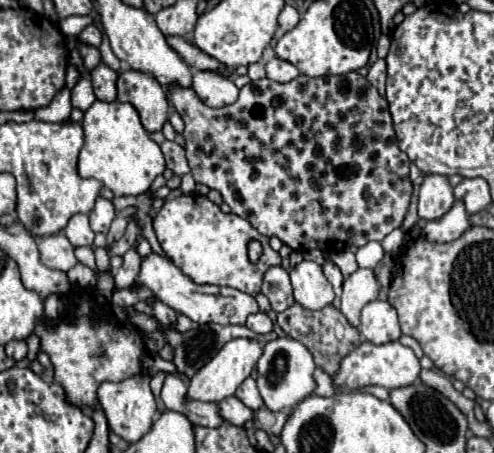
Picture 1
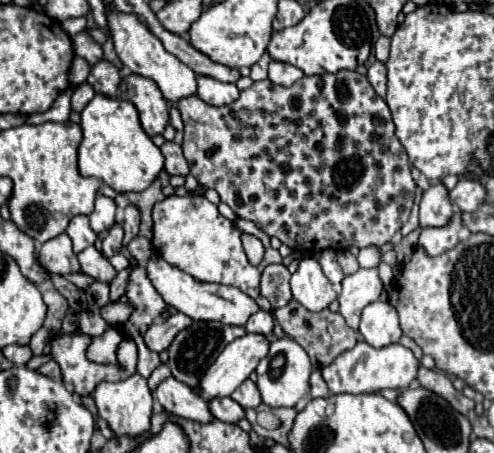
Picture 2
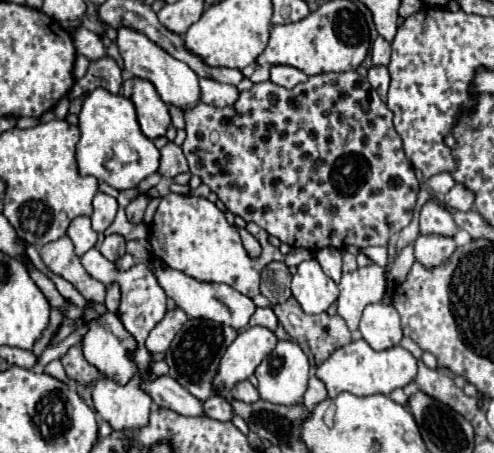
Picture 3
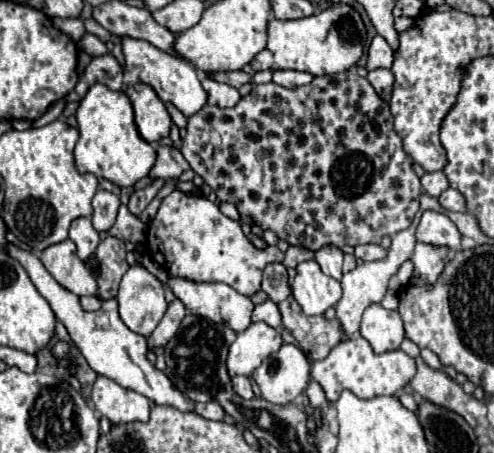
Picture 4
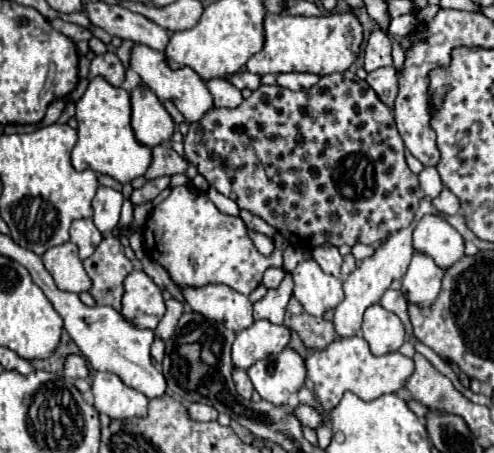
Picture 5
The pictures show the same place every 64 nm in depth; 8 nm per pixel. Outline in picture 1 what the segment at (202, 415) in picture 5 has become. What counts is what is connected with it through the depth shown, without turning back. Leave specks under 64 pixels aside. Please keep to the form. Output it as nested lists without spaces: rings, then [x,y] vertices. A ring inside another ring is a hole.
[[[230,396],[228,400],[218,402],[218,412],[220,412],[220,416],[222,416],[226,422],[230,422],[230,424],[234,424],[234,426],[244,426],[244,422],[252,418],[252,410],[246,408],[246,406],[244,406],[238,398],[234,398],[234,396]]]

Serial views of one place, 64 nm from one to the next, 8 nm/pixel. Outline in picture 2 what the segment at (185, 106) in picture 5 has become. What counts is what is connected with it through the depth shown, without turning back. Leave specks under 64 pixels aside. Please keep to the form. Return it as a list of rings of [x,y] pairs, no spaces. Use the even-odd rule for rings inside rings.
[[[110,12],[108,14],[108,24],[110,24],[116,54],[122,60],[122,64],[128,66],[134,74],[154,80],[168,102],[176,104],[178,100],[196,94],[196,74],[184,62],[180,62],[176,56],[166,52],[162,42],[154,34],[150,34],[146,24],[140,22],[138,16]]]

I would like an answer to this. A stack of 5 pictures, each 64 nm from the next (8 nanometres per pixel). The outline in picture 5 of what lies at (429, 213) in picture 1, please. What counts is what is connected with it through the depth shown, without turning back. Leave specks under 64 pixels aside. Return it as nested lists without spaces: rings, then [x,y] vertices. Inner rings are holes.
[[[424,216],[412,236],[414,252],[424,252],[436,260],[436,266],[448,270],[460,256],[464,256],[462,236],[440,216]]]

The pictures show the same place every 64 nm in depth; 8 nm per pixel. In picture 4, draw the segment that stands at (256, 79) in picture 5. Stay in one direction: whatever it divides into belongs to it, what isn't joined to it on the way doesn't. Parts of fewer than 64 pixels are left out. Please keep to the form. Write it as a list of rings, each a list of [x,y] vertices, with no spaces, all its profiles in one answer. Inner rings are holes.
[[[238,70],[238,72],[218,72],[218,74],[210,74],[210,76],[218,82],[226,82],[234,88],[240,88],[242,84],[252,82],[252,74],[244,74],[242,70]]]

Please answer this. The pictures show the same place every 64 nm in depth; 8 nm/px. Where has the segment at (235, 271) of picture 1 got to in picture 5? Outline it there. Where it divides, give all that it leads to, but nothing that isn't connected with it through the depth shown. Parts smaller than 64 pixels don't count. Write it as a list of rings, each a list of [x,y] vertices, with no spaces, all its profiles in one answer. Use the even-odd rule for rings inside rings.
[[[188,186],[172,188],[170,196],[154,206],[142,236],[146,254],[168,270],[180,290],[226,284],[248,296],[262,282],[262,274],[268,268],[282,268],[280,250],[274,250],[274,256],[262,256],[240,216],[222,214],[206,192]]]

